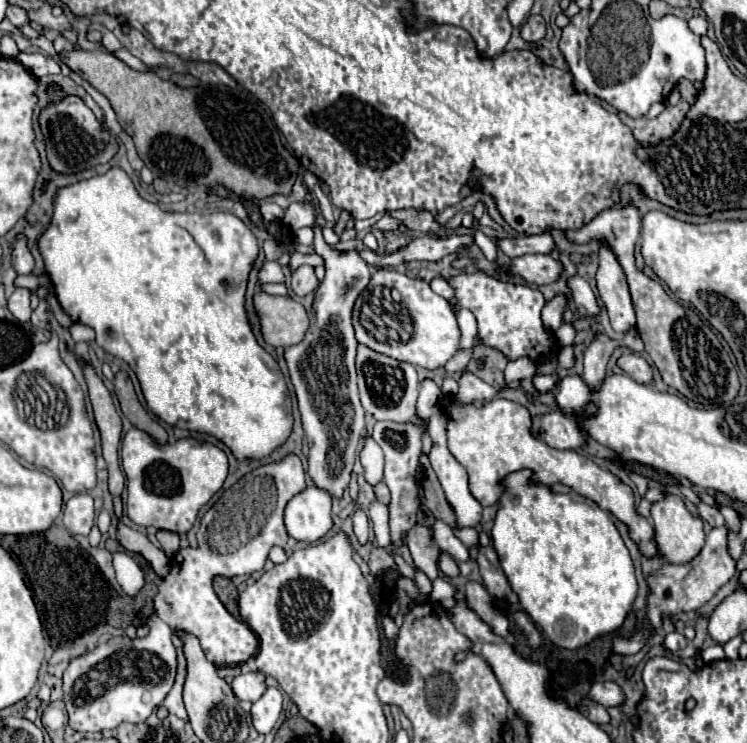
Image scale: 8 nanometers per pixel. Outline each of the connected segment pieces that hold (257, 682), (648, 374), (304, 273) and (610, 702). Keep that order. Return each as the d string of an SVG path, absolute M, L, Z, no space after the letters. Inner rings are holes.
M246 672L246 674L236 676L232 682L232 690L234 690L234 696L238 700L256 702L266 690L264 674L262 672Z
M624 354L618 360L618 366L636 382L650 384L652 382L652 366L640 354Z
M304 264L304 266L300 266L300 268L296 268L296 270L292 272L290 284L292 284L292 292L294 292L296 296L306 296L306 294L314 292L320 282L318 282L318 278L316 278L316 274L314 274L314 266Z
M598 682L590 688L590 700L602 704L604 708L620 708L626 702L626 696L616 682Z

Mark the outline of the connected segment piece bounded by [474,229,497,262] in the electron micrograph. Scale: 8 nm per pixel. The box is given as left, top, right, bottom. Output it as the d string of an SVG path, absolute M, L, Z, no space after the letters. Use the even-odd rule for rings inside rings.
M480 229L475 232L475 242L486 258L491 262L497 262L497 248L494 243L485 236Z

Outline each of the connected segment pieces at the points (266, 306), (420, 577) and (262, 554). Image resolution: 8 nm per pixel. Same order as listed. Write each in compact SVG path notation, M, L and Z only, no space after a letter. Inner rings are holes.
M256 294L254 306L262 320L264 340L274 348L288 348L302 342L310 328L306 308L292 298Z
M414 566L414 574L416 574L418 588L420 588L420 596L416 598L416 602L426 602L426 600L428 600L426 596L432 592L432 582L430 582L430 578L428 578L422 570L418 570L416 566Z
M296 454L284 456L274 464L258 466L242 476L234 486L224 490L220 500L200 520L198 548L180 550L172 562L170 572L162 578L154 598L154 612L172 628L196 634L202 650L216 666L236 666L254 656L258 640L254 632L236 620L218 600L212 588L214 576L234 578L236 574L250 574L264 568L270 548L276 542L288 540L284 528L284 506L288 500L306 488L306 472ZM218 544L218 548L214 546Z

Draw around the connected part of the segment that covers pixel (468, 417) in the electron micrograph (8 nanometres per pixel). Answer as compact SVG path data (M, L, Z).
M492 400L484 404L482 408L476 406L452 406L446 404L448 410L448 450L452 456L466 468L470 478L470 490L474 498L482 506L492 506L500 500L504 488L502 480L518 470L532 470L532 484L544 484L552 486L556 482L572 488L584 498L590 498L596 502L602 510L610 512L616 520L626 524L628 536L638 546L640 554L646 558L658 558L660 550L654 542L654 526L648 518L640 516L636 512L634 492L628 484L624 484L618 476L612 472L596 466L592 460L582 456L576 450L554 450L548 444L540 442L538 438L532 438L528 434L528 422L530 414L522 404L510 402L510 400Z

